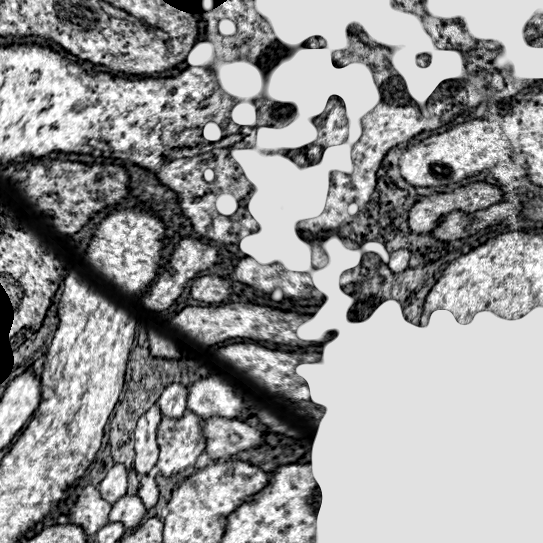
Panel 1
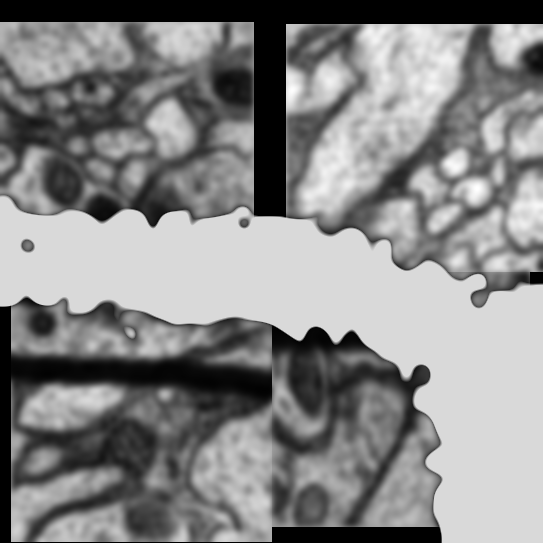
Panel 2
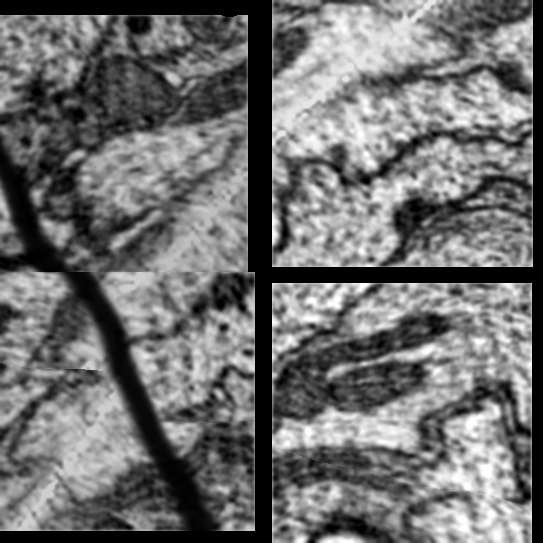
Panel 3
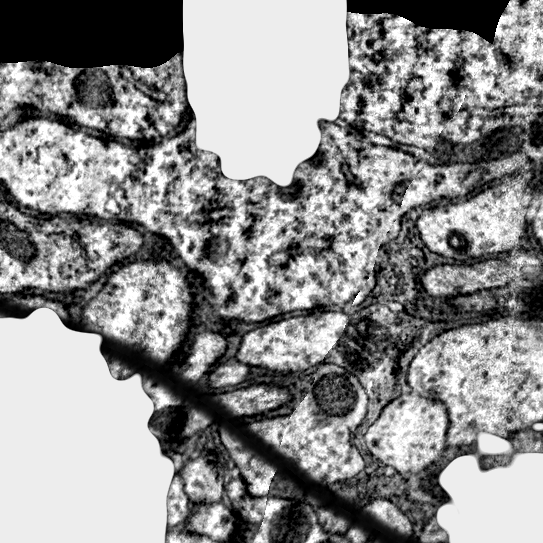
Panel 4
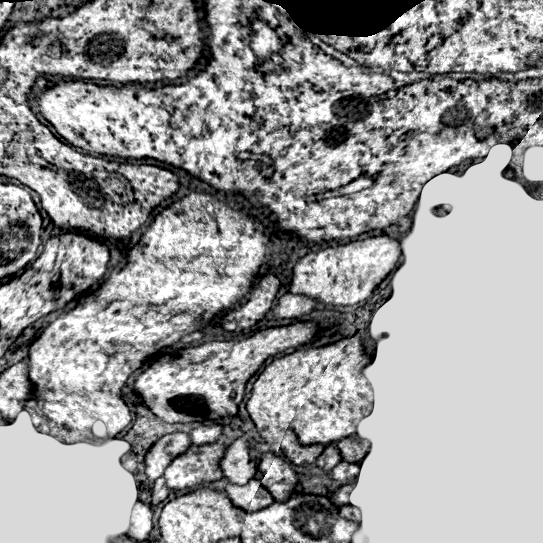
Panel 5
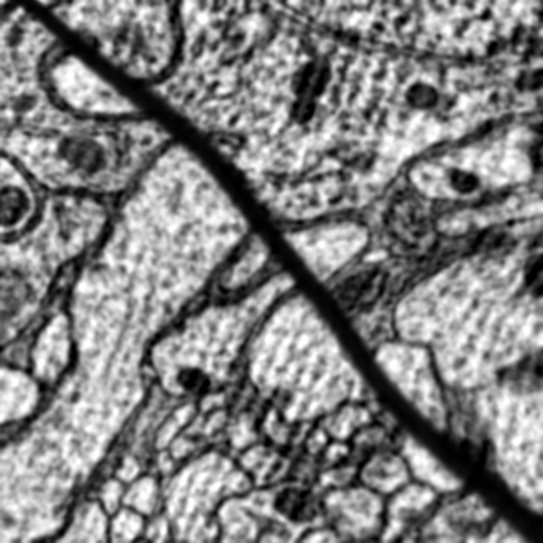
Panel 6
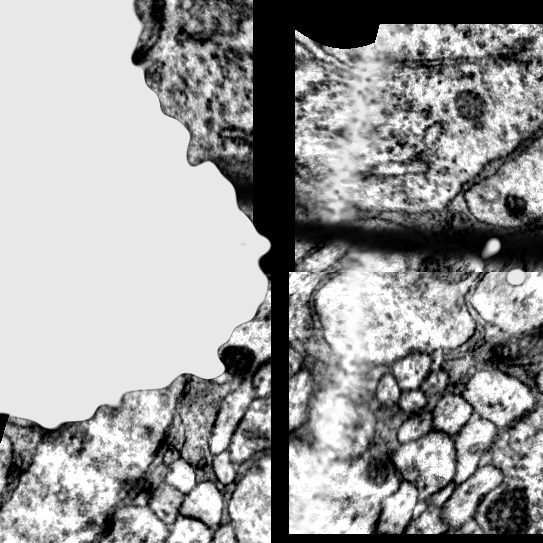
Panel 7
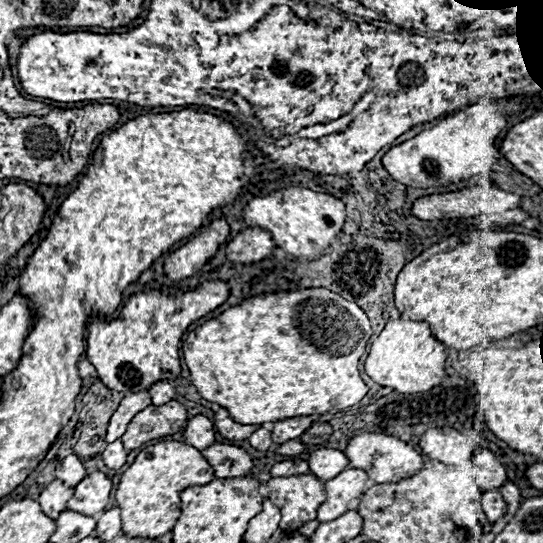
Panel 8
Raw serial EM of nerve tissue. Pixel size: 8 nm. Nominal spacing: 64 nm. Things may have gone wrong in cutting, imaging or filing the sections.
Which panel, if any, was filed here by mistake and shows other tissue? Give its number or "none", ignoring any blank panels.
3

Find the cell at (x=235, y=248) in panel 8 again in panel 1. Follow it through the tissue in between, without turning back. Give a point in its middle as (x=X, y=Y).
(x=210, y=289)

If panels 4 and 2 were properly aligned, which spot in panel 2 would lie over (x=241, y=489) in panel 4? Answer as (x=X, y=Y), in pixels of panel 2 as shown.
(x=13, y=84)

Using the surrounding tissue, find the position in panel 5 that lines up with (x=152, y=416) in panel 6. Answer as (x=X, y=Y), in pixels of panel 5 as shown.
(x=142, y=440)

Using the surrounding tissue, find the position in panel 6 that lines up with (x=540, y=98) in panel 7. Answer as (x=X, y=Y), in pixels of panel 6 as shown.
(x=502, y=94)

